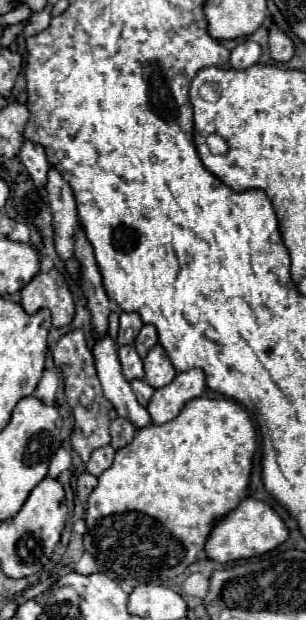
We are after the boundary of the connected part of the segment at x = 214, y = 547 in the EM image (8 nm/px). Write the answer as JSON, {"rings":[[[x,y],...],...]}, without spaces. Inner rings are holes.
{"rings":[[[246,497],[230,515],[226,515],[214,525],[214,531],[210,533],[210,539],[206,541],[206,555],[218,563],[250,559],[250,557],[258,557],[276,549],[288,539],[288,535],[290,531],[286,529],[284,521],[270,505],[254,497]]]}

